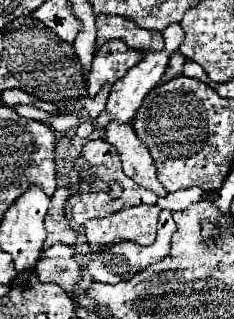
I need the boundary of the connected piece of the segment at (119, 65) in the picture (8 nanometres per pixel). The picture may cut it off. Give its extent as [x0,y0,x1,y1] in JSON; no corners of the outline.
[87,41,143,97]

